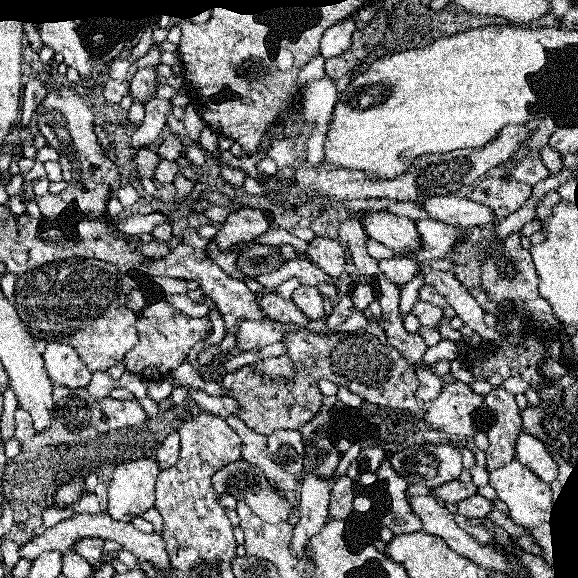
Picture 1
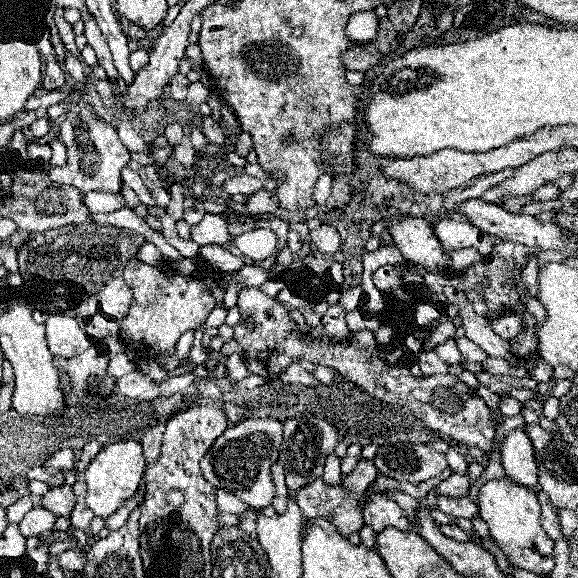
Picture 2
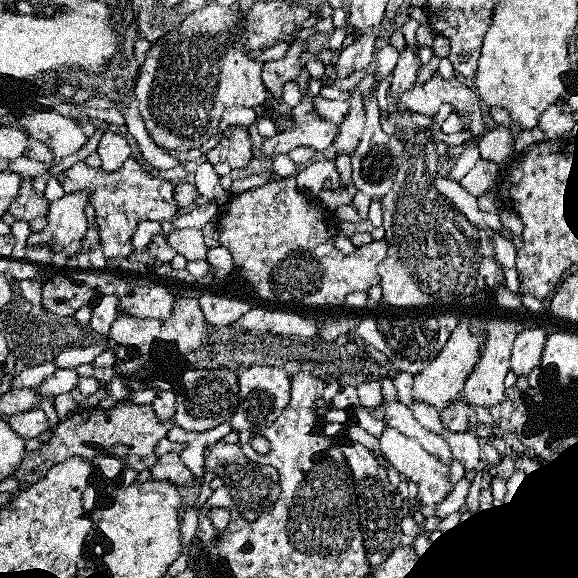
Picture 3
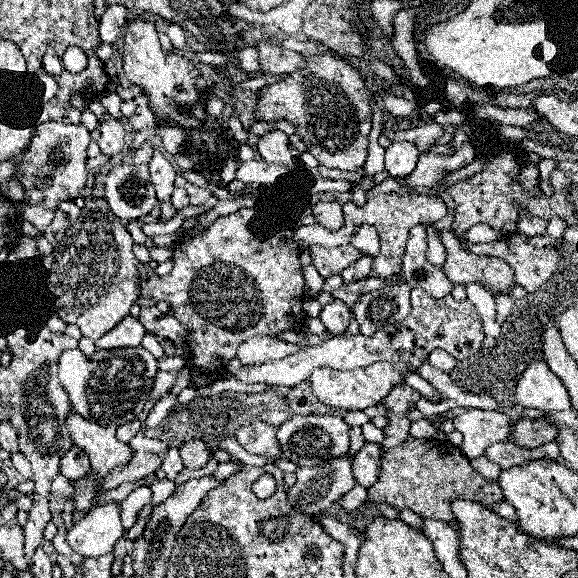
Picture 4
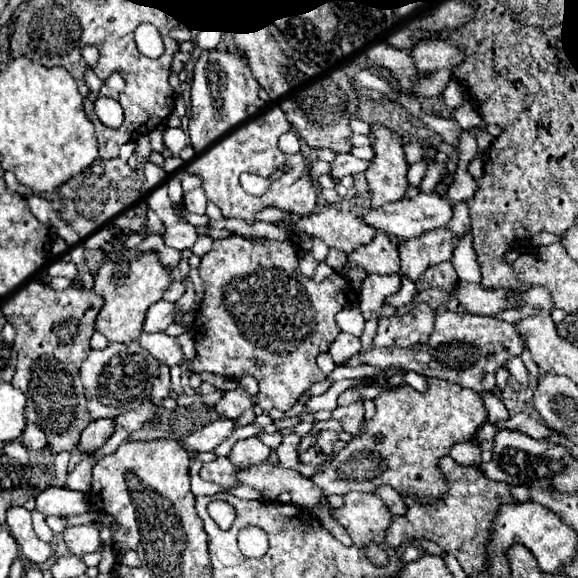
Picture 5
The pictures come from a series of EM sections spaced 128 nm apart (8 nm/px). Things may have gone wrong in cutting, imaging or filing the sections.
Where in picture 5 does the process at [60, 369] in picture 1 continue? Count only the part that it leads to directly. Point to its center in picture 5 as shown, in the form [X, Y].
[161, 315]

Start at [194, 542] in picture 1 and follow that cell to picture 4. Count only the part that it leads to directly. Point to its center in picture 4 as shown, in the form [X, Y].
[220, 554]

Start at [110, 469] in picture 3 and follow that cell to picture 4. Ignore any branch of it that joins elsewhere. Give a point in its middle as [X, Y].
[446, 541]

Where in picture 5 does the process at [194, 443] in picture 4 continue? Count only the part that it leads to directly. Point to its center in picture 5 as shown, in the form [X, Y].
[221, 471]

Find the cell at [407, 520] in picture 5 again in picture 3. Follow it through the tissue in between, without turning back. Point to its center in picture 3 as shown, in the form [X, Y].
[85, 434]

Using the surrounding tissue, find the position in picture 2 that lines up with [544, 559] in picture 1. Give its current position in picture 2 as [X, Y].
[520, 562]

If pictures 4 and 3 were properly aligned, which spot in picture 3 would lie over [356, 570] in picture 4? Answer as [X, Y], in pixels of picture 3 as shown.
[175, 536]

